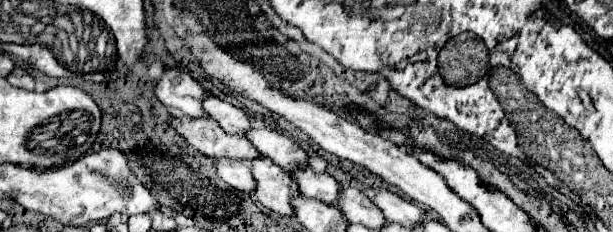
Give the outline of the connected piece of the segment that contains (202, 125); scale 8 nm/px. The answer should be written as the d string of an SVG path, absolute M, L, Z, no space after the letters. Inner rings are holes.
M177 117L173 119L173 127L181 137L185 137L195 149L199 149L207 157L213 159L227 157L235 161L253 161L261 157L261 153L257 153L249 139L225 133L211 117L205 119Z

